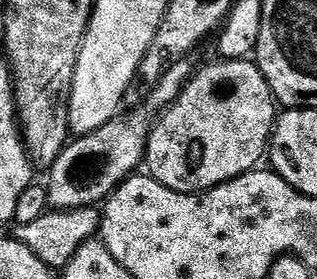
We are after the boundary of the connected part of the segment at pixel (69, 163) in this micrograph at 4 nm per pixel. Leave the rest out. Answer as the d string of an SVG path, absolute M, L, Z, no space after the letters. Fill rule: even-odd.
M188 57L171 65L158 85L148 90L145 104L127 115L116 116L94 133L78 136L67 143L47 173L48 206L52 210L72 211L73 208L98 206L142 166L147 141L157 119L175 103L184 85L194 75L195 64L192 61Z

